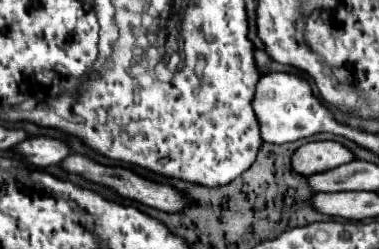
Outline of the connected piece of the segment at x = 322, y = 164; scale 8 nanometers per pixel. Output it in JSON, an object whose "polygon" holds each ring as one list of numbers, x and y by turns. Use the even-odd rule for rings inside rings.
{"polygon":[[309,142,303,144,291,158,293,170,299,174,319,174,355,160,355,154,339,142]]}

